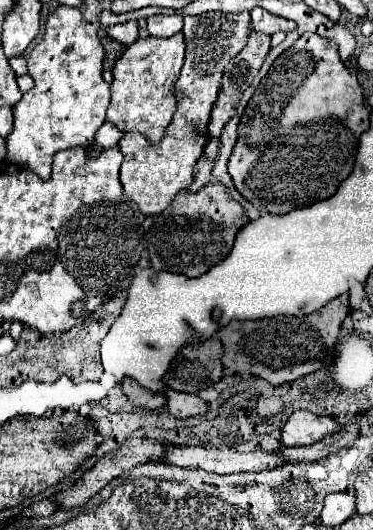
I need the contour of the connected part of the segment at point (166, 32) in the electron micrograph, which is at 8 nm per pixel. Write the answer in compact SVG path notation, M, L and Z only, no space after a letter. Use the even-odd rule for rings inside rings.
M151 16L147 20L147 34L155 38L171 38L173 34L183 30L183 16Z

